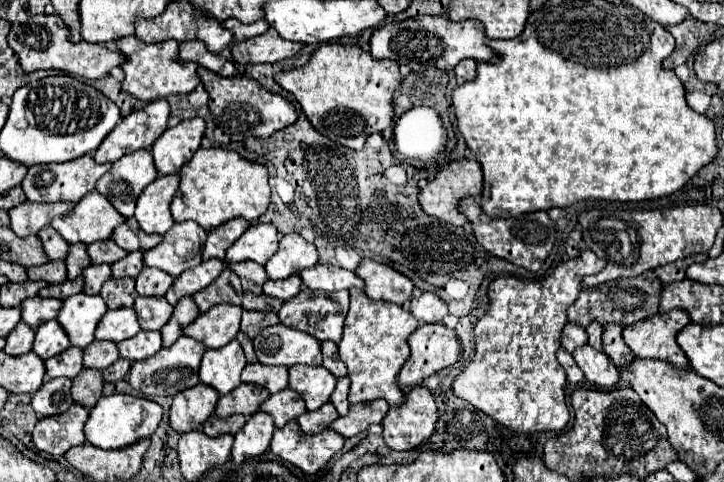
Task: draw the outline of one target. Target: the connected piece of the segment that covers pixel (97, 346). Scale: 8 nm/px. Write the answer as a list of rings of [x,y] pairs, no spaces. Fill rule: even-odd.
[[[93,341],[83,351],[83,367],[91,367],[91,369],[103,371],[117,359],[119,359],[119,351],[113,341]]]

